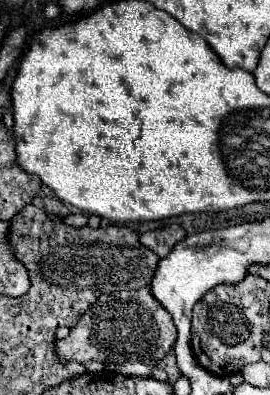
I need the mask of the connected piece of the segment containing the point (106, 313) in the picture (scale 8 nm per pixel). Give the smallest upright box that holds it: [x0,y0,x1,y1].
[54,287,176,365]

